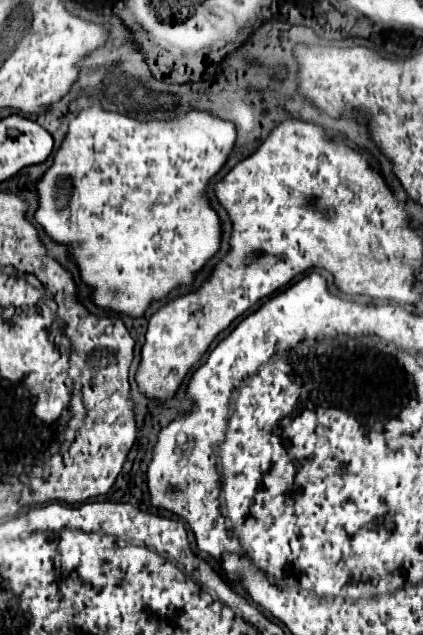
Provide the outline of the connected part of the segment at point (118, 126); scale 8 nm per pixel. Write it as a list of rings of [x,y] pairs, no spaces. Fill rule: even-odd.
[[[85,108],[71,124],[69,124],[69,132],[59,148],[59,152],[55,154],[55,162],[53,166],[45,172],[45,176],[39,180],[37,190],[39,190],[39,210],[35,214],[35,220],[43,226],[43,230],[61,244],[71,244],[71,256],[75,258],[79,272],[81,272],[81,280],[89,286],[93,286],[93,300],[97,306],[101,308],[111,308],[117,312],[125,312],[129,316],[141,316],[147,306],[153,300],[165,298],[167,295],[180,285],[189,285],[193,281],[193,272],[201,270],[205,266],[205,262],[219,250],[219,240],[221,240],[221,228],[219,228],[219,218],[217,214],[209,208],[203,192],[205,186],[209,182],[209,178],[213,178],[221,166],[225,164],[231,148],[235,142],[235,126],[231,122],[219,120],[215,116],[211,116],[209,112],[187,112],[179,118],[175,118],[173,122],[138,122],[133,118],[115,114],[115,112],[105,112],[101,108]]]

